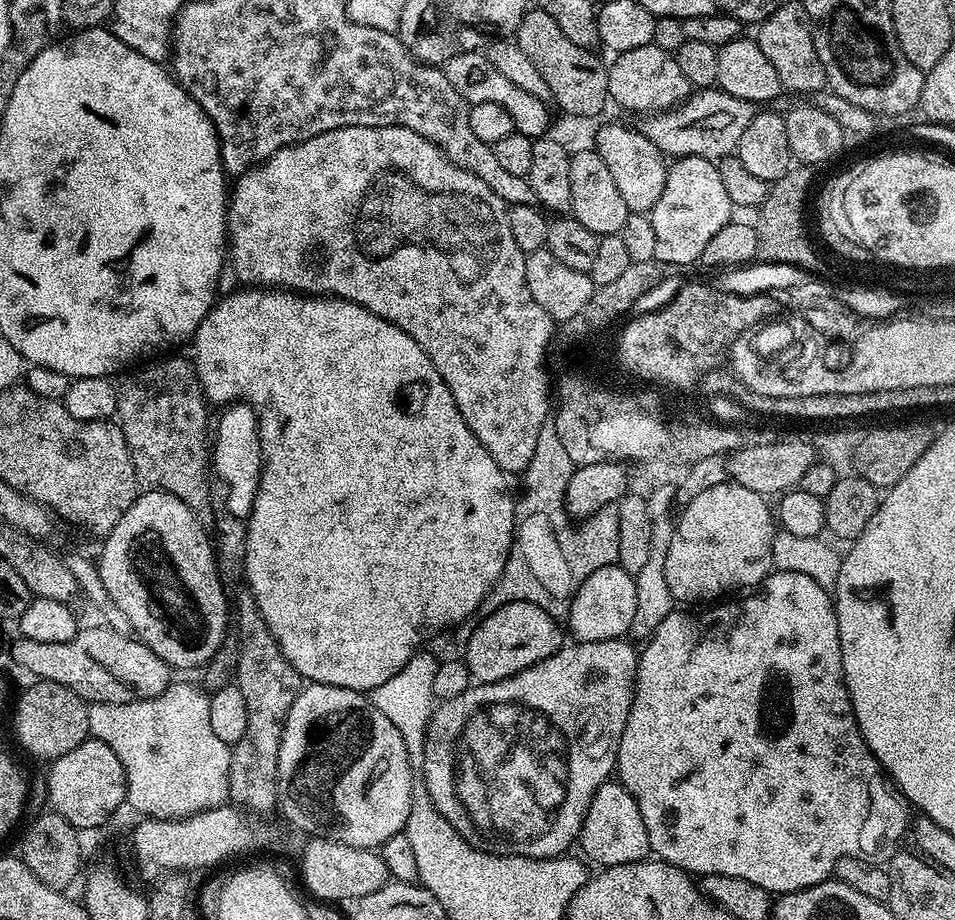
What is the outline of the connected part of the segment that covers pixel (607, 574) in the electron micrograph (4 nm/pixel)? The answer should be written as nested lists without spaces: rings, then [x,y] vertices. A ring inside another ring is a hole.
[[[611,564],[596,570],[583,580],[575,598],[571,602],[571,614],[566,624],[570,626],[571,636],[577,643],[617,640],[625,637],[634,620],[637,602],[635,577],[622,570],[619,564]]]

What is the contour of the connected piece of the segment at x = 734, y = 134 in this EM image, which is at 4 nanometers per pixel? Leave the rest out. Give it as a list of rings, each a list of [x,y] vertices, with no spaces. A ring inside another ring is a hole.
[[[718,86],[693,91],[683,103],[655,114],[648,114],[638,124],[638,130],[658,150],[668,158],[681,156],[697,156],[718,162],[723,156],[735,153],[746,126],[755,118],[757,105],[746,102],[742,98],[734,98],[734,94],[726,94]]]

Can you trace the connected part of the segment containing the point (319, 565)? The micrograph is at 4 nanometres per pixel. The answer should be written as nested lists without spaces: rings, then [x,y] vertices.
[[[244,286],[228,295],[221,295],[213,303],[212,309],[208,311],[206,318],[198,326],[194,337],[195,344],[196,373],[200,378],[204,397],[208,399],[209,405],[229,406],[237,402],[247,402],[254,407],[256,415],[259,417],[261,458],[264,465],[260,471],[259,492],[256,495],[252,512],[246,521],[248,537],[246,538],[243,579],[246,581],[247,591],[254,594],[254,598],[258,602],[258,610],[262,610],[262,618],[266,618],[266,626],[270,626],[270,634],[274,634],[280,652],[290,662],[290,666],[294,666],[294,670],[298,670],[300,677],[314,684],[329,684],[339,688],[349,688],[355,692],[371,693],[372,689],[382,686],[382,682],[394,678],[394,674],[398,674],[398,670],[402,670],[402,666],[406,666],[406,662],[410,662],[410,658],[423,645],[420,643],[423,642],[427,632],[440,632],[443,628],[452,628],[455,624],[462,623],[467,616],[475,614],[476,607],[484,600],[484,595],[496,588],[496,580],[506,566],[506,558],[512,549],[512,538],[516,534],[516,500],[514,492],[512,496],[511,490],[508,489],[509,477],[499,468],[498,462],[494,462],[494,458],[490,458],[486,446],[482,446],[482,442],[478,442],[474,430],[470,430],[470,426],[466,426],[466,418],[462,418],[462,410],[458,410],[458,406],[454,402],[454,394],[450,394],[446,382],[442,382],[442,374],[438,374],[438,370],[434,366],[434,362],[430,362],[426,350],[422,350],[422,346],[418,346],[418,342],[414,342],[414,338],[410,338],[410,334],[406,334],[406,330],[386,322],[386,318],[366,310],[353,300],[342,300],[339,296],[331,294],[297,294],[295,291],[282,288],[269,287],[265,290],[260,286]]]

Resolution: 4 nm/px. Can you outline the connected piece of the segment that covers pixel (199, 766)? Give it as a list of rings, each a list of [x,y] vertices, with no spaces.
[[[173,682],[158,698],[125,704],[88,704],[88,730],[91,739],[106,742],[126,770],[127,807],[144,818],[183,820],[207,808],[219,808],[229,799],[232,748],[217,738],[210,726],[210,696],[192,684]]]

